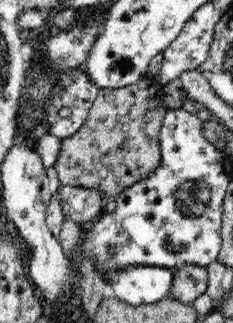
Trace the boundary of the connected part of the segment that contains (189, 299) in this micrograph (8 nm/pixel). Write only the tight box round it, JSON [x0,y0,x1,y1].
[168,265,209,304]

